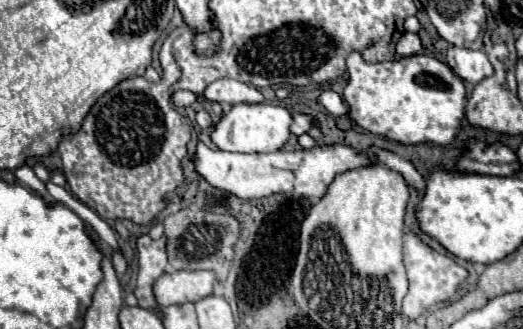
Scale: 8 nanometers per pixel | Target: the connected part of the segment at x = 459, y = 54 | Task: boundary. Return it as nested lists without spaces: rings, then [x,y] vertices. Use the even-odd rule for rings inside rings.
[[[449,46],[449,50],[447,50],[447,64],[451,66],[451,70],[457,76],[461,76],[463,80],[467,80],[471,84],[477,84],[483,78],[493,74],[493,66],[491,66],[487,54],[481,52],[481,50]]]

